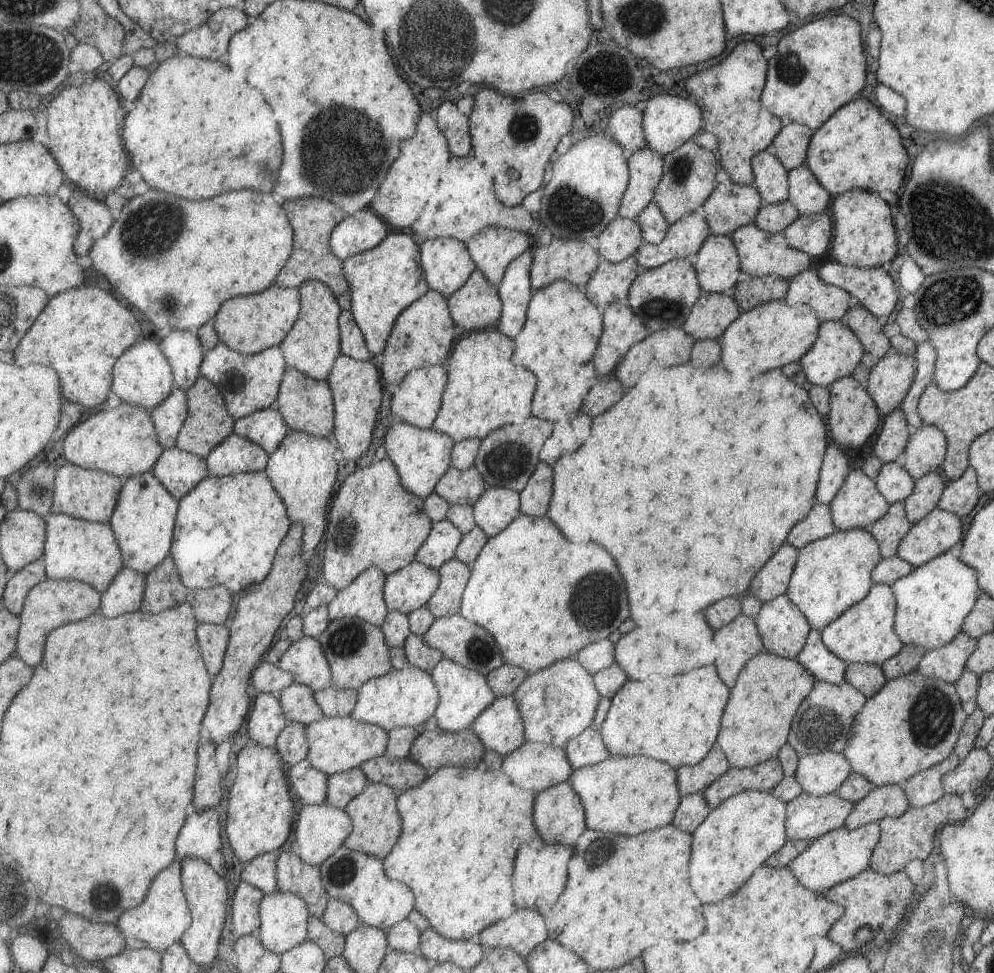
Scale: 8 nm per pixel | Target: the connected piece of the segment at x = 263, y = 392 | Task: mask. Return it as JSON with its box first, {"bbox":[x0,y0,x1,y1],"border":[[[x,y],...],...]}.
{"bbox":[202,342,285,420],"border":[[[220,342],[204,356],[202,374],[212,380],[224,394],[229,412],[238,420],[254,412],[275,406],[277,386],[283,380],[285,360],[280,345],[257,354],[246,355]]]}

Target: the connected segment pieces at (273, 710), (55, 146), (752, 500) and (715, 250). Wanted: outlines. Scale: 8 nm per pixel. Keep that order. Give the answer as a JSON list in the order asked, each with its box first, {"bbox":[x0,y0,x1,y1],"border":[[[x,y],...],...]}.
[{"bbox":[248,693,288,747],"border":[[[256,693],[253,714],[248,718],[248,733],[264,747],[275,747],[277,737],[288,723],[277,695]]]},{"bbox":[47,79,131,195],"border":[[[91,79],[80,87],[67,87],[63,89],[47,107],[48,121],[47,132],[49,134],[49,150],[57,162],[61,163],[65,170],[66,178],[79,186],[81,190],[86,190],[93,195],[107,194],[115,190],[126,178],[129,171],[129,161],[131,156],[127,156],[125,142],[121,130],[123,124],[119,124],[119,108],[121,100],[119,93],[115,92],[111,86],[103,79]]]},{"bbox":[547,363,827,680],"border":[[[690,363],[685,366],[670,366],[661,374],[659,390],[657,390],[657,376],[659,368],[653,368],[642,374],[635,386],[625,389],[625,396],[615,404],[615,408],[603,412],[601,416],[593,418],[591,424],[591,436],[583,442],[583,446],[569,454],[560,456],[552,468],[552,492],[548,504],[547,517],[561,534],[572,543],[597,542],[599,546],[607,548],[607,552],[613,556],[619,574],[625,580],[627,596],[629,596],[629,610],[631,620],[635,624],[633,632],[623,634],[614,644],[614,662],[631,680],[645,680],[649,674],[659,676],[680,675],[701,666],[713,665],[719,656],[719,650],[713,642],[713,631],[705,624],[703,612],[709,604],[715,600],[721,600],[725,596],[743,594],[749,590],[751,579],[757,571],[779,550],[785,542],[787,533],[795,524],[803,520],[815,503],[814,494],[818,481],[818,474],[822,465],[822,458],[827,448],[827,436],[825,436],[825,424],[822,416],[815,410],[808,393],[803,394],[803,406],[791,408],[791,410],[749,410],[749,384],[741,384],[733,374],[713,366],[713,368],[693,368]]]},{"bbox":[693,232,749,293],"border":[[[711,232],[696,252],[693,268],[700,288],[708,293],[722,293],[726,288],[749,278],[740,270],[732,238]]]}]

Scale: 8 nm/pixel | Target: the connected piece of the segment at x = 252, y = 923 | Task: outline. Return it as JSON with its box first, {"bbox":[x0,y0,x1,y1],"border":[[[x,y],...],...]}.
{"bbox":[232,880,265,939],"border":[[[241,880],[232,899],[233,934],[236,939],[256,934],[262,925],[260,904],[265,893]]]}

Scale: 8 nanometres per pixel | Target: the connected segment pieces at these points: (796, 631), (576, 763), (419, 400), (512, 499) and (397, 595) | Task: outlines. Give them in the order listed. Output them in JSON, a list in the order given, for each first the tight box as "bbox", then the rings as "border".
[{"bbox":[754,595,811,659],"border":[[[785,595],[764,602],[754,623],[763,650],[784,659],[797,656],[811,629],[801,611]]]},{"bbox":[564,726,611,769],"border":[[[591,726],[571,738],[565,744],[564,751],[573,769],[597,764],[611,755],[605,748],[599,732]]]},{"bbox":[390,365,446,429],"border":[[[433,365],[411,369],[398,383],[399,389],[391,395],[390,414],[399,416],[403,422],[420,429],[432,428],[432,422],[438,413],[442,392],[446,383],[444,365]]]},{"bbox":[472,486,519,538],"border":[[[486,486],[477,502],[472,504],[474,524],[487,538],[499,534],[517,515],[519,493],[503,487]]]},{"bbox":[382,561,438,615],"border":[[[411,561],[385,577],[382,593],[386,609],[408,615],[412,610],[425,607],[438,582],[437,569]]]}]

